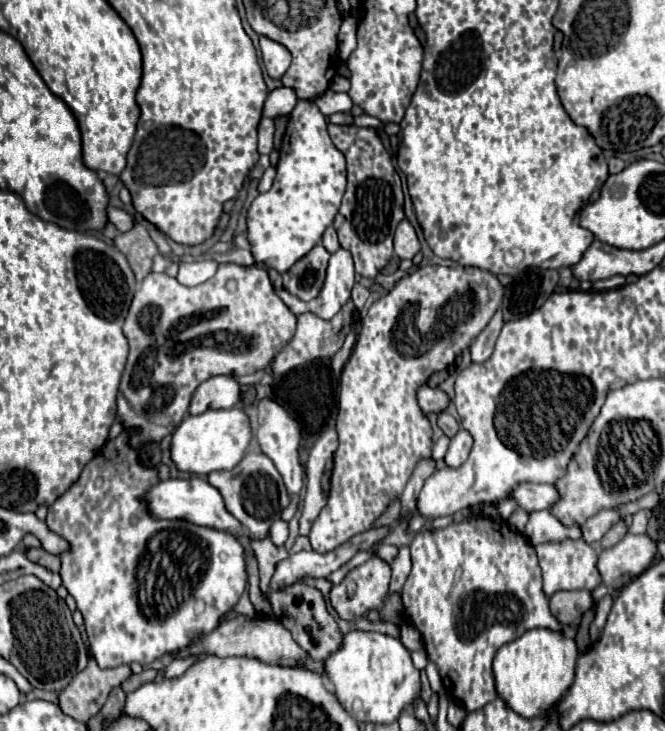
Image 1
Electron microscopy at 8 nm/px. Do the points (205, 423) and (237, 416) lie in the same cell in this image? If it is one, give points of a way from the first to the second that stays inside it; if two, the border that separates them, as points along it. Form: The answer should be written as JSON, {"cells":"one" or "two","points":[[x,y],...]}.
{"cells":"one","points":[[220,420]]}

